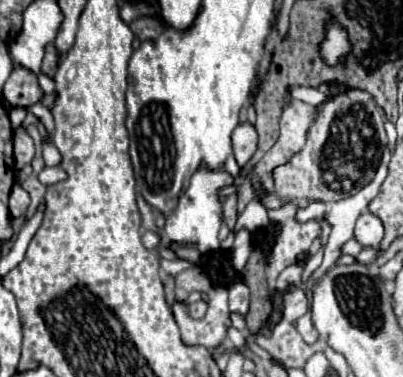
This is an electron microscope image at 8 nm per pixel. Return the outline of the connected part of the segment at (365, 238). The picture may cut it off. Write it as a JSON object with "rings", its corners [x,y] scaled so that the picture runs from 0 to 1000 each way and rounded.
{"rings":[[[903,562],[883,589],[878,631],[898,653],[938,653],[948,626],[953,626],[953,599],[948,599],[943,578],[933,578],[923,562]]]}

